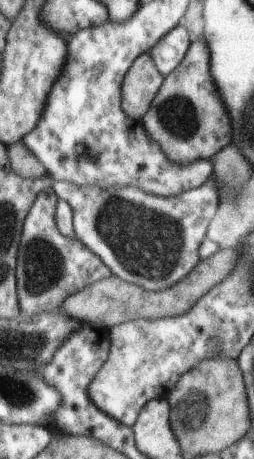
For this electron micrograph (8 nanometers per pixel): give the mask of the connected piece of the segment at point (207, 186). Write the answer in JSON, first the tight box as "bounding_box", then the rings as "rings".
{"bounding_box":[50,178,218,293],"rings":[[[50,178],[50,189],[55,190],[58,199],[70,205],[76,238],[89,246],[107,264],[114,276],[156,293],[188,277],[188,273],[199,264],[198,249],[208,225],[218,211],[218,185],[212,178],[198,189],[172,197],[152,195],[138,187],[88,187],[53,178]]]}

